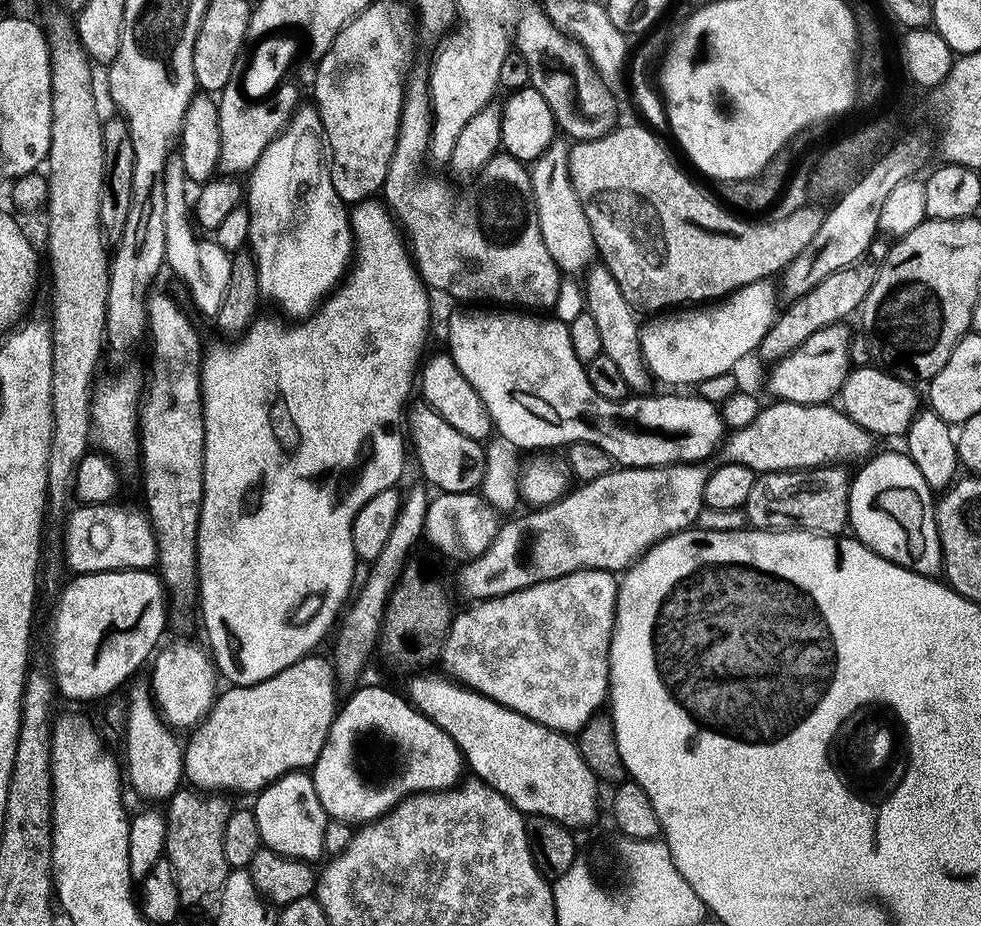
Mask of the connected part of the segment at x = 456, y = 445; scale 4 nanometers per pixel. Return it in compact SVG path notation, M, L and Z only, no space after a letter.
M423 402L414 404L406 416L406 430L410 439L411 455L412 452L416 455L416 464L420 467L421 474L425 476L423 479L441 493L476 492L480 486L480 479L484 476L485 445L454 430L454 426L446 422L446 418L442 418L427 404Z

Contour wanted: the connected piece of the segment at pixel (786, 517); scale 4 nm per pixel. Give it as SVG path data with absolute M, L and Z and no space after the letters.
M827 464L824 468L800 468L797 472L765 472L757 475L754 486L750 486L750 498L744 503L747 523L765 530L799 530L818 532L822 536L841 535L849 527L848 486L850 472L839 464Z

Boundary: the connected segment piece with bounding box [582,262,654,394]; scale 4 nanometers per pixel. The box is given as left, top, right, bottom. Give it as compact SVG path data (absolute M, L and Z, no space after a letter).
M603 262L593 263L588 271L583 273L583 280L583 307L598 325L598 335L602 337L602 355L611 358L617 364L633 393L647 393L651 389L648 387L654 384L654 377L644 365L644 355L640 345L642 324L641 321L636 321L637 309L633 308L630 302L626 302L626 294L622 294L618 282L614 282L614 274L610 274L610 270Z

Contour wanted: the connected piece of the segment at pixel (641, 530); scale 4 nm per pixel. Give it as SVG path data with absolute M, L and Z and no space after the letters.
M703 463L667 464L661 468L616 466L612 471L602 474L602 478L581 483L580 489L577 487L569 491L557 504L529 511L529 516L517 515L515 518L505 519L499 525L496 537L490 542L488 549L480 557L459 565L460 577L457 580L455 577L455 587L456 584L460 587L461 594L468 602L479 602L520 591L536 583L561 578L583 568L623 573L659 540L691 528L699 521L700 514L705 509L704 490L709 474L709 469L704 467Z

